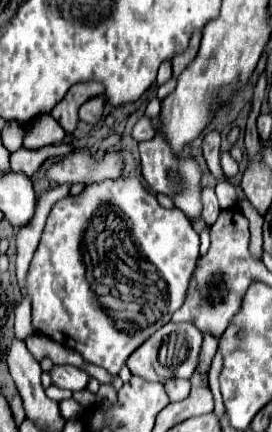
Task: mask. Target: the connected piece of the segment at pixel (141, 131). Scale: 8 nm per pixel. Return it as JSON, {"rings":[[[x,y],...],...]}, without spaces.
{"rings":[[[142,117],[142,119],[134,125],[134,129],[132,129],[132,137],[134,137],[136,141],[152,139],[154,135],[156,135],[156,129],[154,129],[154,125],[150,123],[150,119],[148,119],[148,117]]]}

